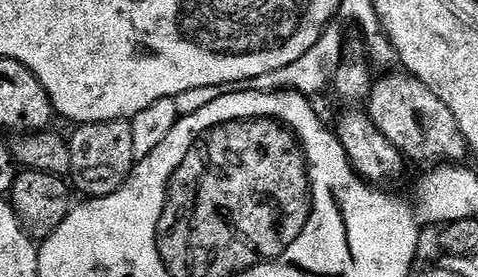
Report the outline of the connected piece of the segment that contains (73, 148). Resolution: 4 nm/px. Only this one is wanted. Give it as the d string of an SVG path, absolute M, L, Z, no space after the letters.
M126 120L111 122L87 122L79 125L74 135L69 135L70 172L69 181L87 199L103 198L116 192L126 183L136 165L132 152L132 128Z

